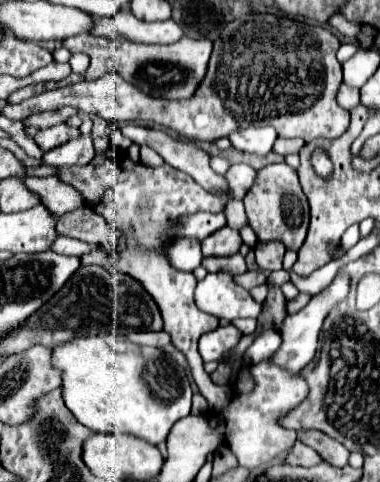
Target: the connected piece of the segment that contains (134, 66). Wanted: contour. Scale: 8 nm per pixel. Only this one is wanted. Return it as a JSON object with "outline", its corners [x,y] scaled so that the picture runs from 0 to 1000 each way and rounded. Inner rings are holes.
{"outline":[[[216,71],[216,75],[189,75],[184,83],[168,83],[168,95],[184,108],[216,108],[237,116],[237,137],[221,158],[226,166],[253,166],[268,154],[284,154],[289,145],[300,145],[332,170],[358,178],[368,191],[405,203],[426,203],[426,207],[505,203],[547,149],[547,124],[558,112],[553,83],[511,83],[495,75],[468,83],[468,91],[405,95],[405,91],[358,91],[332,83],[326,75],[274,79],[247,71]]]}

